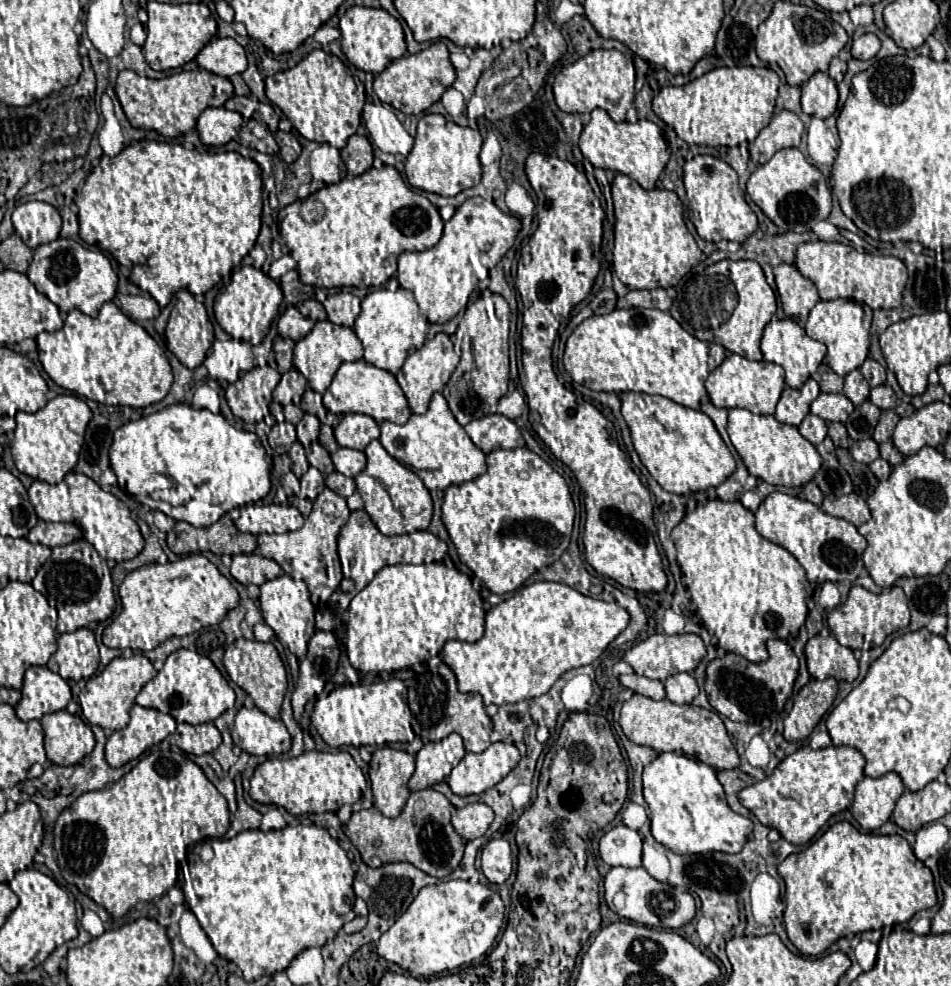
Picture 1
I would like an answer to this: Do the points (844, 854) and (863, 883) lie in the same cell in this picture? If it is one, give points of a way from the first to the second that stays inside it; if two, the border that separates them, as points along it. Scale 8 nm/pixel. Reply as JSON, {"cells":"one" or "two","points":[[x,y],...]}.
{"cells":"one","points":[[856,881]]}

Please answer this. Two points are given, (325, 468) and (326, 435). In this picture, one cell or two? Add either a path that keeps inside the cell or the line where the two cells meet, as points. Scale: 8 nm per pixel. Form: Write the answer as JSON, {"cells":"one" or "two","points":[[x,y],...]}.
{"cells":"two","points":[[318,441],[331,455]]}

